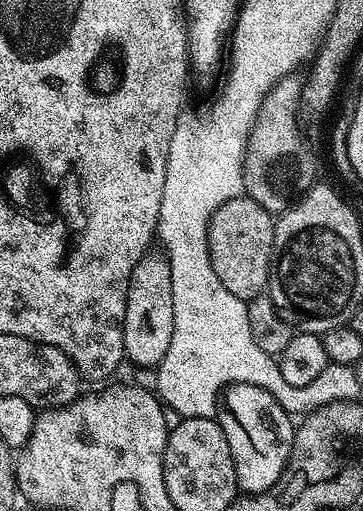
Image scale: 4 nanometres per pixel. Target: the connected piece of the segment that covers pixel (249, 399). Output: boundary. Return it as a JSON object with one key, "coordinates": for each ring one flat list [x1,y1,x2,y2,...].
{"coordinates":[[233,383,222,392,217,421,233,453,235,481,240,492,256,495,268,491,281,477,293,449,296,424,277,405,273,393,252,383]]}

